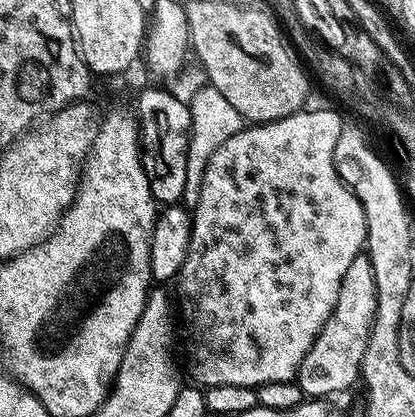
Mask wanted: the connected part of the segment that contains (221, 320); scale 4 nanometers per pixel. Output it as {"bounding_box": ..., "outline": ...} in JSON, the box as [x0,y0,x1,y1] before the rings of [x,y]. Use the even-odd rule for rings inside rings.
{"bounding_box":[175,110,369,389],"outline":[[[309,110],[296,111],[294,115],[288,115],[279,121],[246,126],[219,147],[218,152],[211,157],[206,172],[203,173],[198,203],[191,207],[193,216],[191,241],[187,249],[187,257],[183,261],[183,269],[175,280],[175,286],[181,294],[179,315],[180,318],[181,315],[185,318],[185,339],[189,342],[189,371],[198,379],[194,380],[205,387],[243,385],[256,389],[265,383],[290,382],[296,376],[303,357],[307,357],[315,337],[331,317],[339,301],[339,289],[343,277],[347,269],[351,269],[351,261],[355,261],[355,257],[366,250],[369,234],[365,210],[355,197],[355,193],[337,172],[335,149],[337,138],[341,135],[337,115],[333,111]]]}

